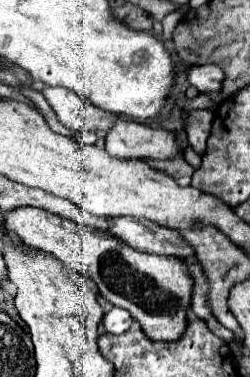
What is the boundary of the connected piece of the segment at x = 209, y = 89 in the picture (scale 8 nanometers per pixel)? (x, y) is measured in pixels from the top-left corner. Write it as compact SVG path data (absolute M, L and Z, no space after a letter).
M192 65L188 67L186 75L188 75L188 83L194 85L200 93L210 93L216 105L224 99L220 95L222 69L218 65Z

